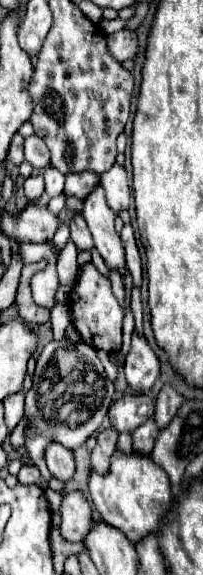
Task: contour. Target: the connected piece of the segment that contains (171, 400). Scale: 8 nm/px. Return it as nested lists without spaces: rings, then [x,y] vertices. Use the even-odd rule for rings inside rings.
[[[165,383],[157,395],[157,405],[155,405],[155,415],[153,415],[159,429],[163,429],[173,419],[181,403],[183,403],[183,395],[177,393],[171,383]]]

